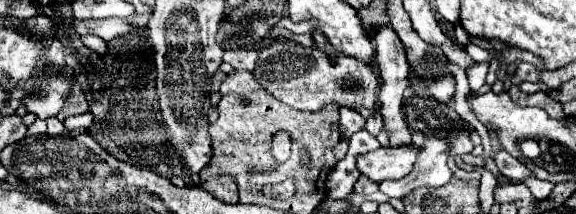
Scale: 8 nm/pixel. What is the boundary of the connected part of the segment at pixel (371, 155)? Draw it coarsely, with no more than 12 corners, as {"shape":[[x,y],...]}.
{"shape":[[377,148],[357,158],[375,182],[411,172],[421,148]]}

